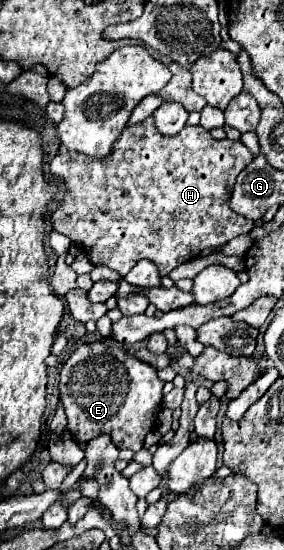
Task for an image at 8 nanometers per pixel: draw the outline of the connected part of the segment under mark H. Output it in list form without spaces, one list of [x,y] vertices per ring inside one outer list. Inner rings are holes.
[[[145,118],[141,124],[135,124],[135,126],[129,126],[121,132],[119,140],[115,142],[115,148],[111,152],[111,156],[105,156],[105,158],[99,158],[95,160],[93,156],[83,156],[83,154],[75,154],[75,152],[61,152],[57,154],[53,160],[51,160],[51,174],[55,174],[59,180],[61,180],[61,186],[63,186],[63,200],[61,200],[61,206],[49,216],[51,220],[51,226],[53,230],[65,234],[67,238],[71,238],[73,242],[77,242],[79,246],[83,246],[83,250],[87,252],[87,256],[91,258],[93,264],[103,264],[103,266],[109,266],[111,270],[117,270],[121,276],[127,276],[127,272],[143,258],[155,262],[157,270],[161,276],[167,276],[175,266],[191,260],[191,258],[197,258],[205,248],[215,248],[215,246],[221,246],[225,242],[229,242],[231,238],[239,236],[239,234],[247,234],[251,228],[253,228],[253,220],[247,220],[243,216],[239,216],[237,212],[233,212],[229,208],[229,198],[231,198],[231,188],[239,176],[239,172],[253,160],[251,152],[247,150],[247,146],[241,142],[241,140],[229,140],[229,138],[223,138],[223,140],[215,140],[211,138],[211,134],[203,128],[203,126],[185,126],[177,136],[161,136],[155,126],[153,126],[153,118]]]

